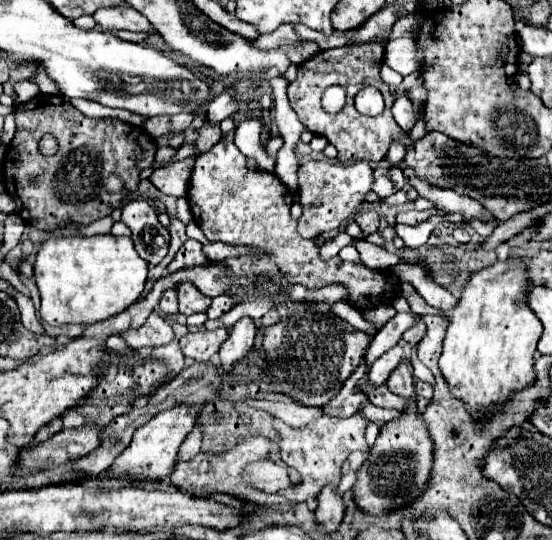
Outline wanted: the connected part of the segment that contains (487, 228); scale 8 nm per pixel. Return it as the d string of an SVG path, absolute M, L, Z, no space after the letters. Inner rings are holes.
M493 218L493 220L490 220L487 223L473 219L471 220L470 226L485 239L492 234L493 230L498 226L499 223L500 221L496 218Z

